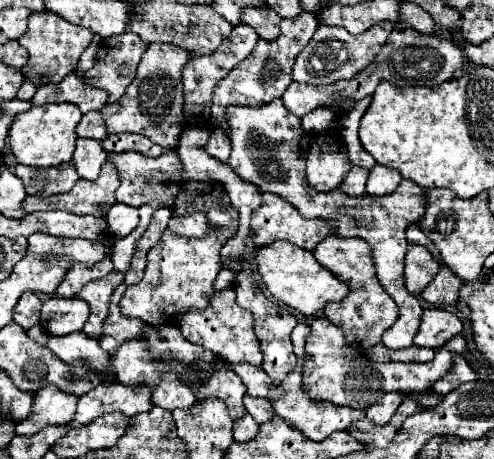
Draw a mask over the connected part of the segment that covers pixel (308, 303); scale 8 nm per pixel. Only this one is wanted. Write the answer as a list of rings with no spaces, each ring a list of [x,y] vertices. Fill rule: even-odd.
[[[273,241],[255,251],[257,271],[267,287],[267,291],[281,303],[293,307],[303,315],[317,315],[325,309],[325,303],[341,301],[349,293],[349,285],[341,285],[341,279],[325,271],[311,251],[305,251],[289,241]]]

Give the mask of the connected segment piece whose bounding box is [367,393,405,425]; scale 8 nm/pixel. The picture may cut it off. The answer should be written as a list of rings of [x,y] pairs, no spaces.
[[[387,393],[381,401],[377,401],[373,407],[367,409],[367,417],[369,417],[373,423],[377,423],[377,425],[389,423],[389,419],[393,417],[393,413],[395,413],[397,407],[401,405],[401,399],[403,399],[403,397],[405,397],[403,393]]]

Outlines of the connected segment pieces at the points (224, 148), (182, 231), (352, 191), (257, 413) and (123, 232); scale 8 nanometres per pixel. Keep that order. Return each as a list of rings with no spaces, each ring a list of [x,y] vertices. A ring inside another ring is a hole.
[[[215,127],[215,129],[211,131],[211,135],[209,135],[209,141],[207,141],[207,145],[205,145],[205,151],[207,151],[209,155],[217,157],[219,161],[227,163],[229,153],[231,153],[231,141],[229,141],[229,137],[227,137],[221,129]]]
[[[191,213],[185,217],[171,217],[169,221],[169,229],[179,233],[179,235],[187,235],[187,237],[201,237],[207,231],[207,219],[201,213]]]
[[[353,167],[345,179],[345,183],[341,185],[341,191],[345,191],[347,195],[361,195],[365,193],[365,183],[367,183],[367,173],[363,167]]]
[[[247,395],[247,397],[243,399],[243,403],[245,403],[247,413],[249,413],[253,419],[257,419],[257,423],[265,423],[265,421],[269,421],[269,419],[275,415],[269,399],[249,397],[249,395]]]
[[[113,205],[107,213],[107,225],[113,239],[127,237],[139,223],[139,213],[133,207],[125,205]]]

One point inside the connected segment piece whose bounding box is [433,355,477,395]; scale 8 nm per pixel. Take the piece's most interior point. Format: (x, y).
(460, 372)

